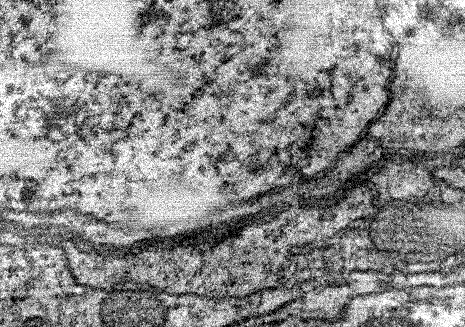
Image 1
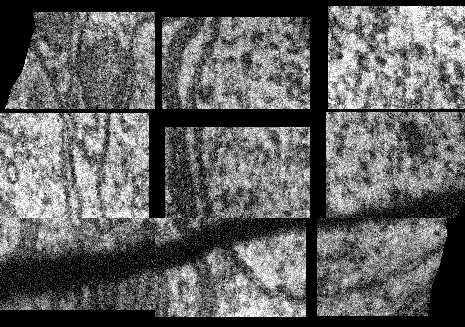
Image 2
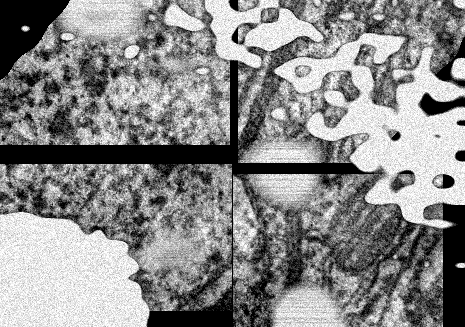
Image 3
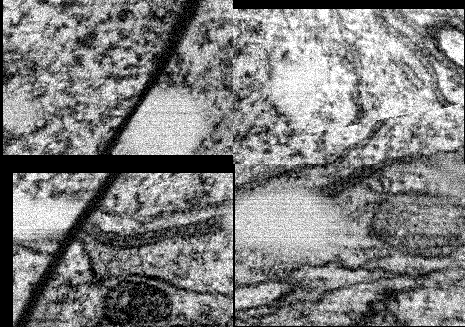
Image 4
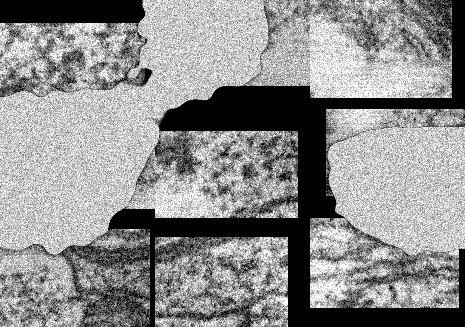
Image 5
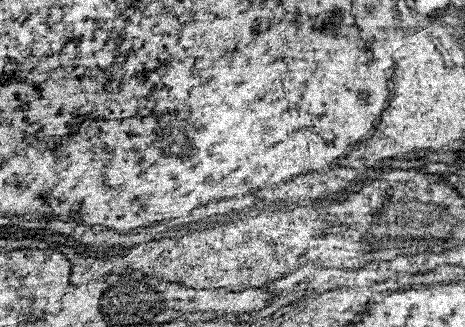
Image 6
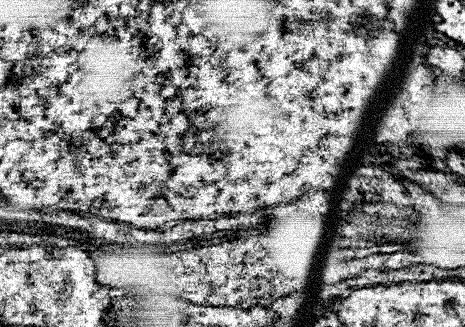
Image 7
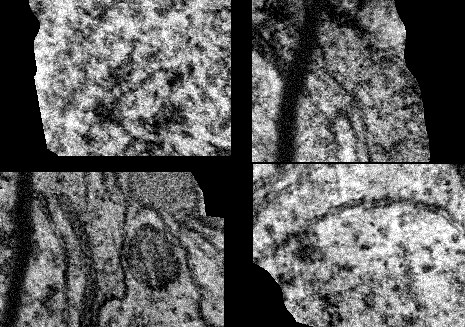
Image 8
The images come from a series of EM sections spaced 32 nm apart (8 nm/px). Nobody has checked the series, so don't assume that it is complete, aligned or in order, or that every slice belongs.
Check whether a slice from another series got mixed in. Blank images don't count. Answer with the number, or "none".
none

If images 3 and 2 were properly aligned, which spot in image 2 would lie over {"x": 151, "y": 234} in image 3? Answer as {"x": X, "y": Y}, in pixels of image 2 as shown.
{"x": 275, "y": 82}

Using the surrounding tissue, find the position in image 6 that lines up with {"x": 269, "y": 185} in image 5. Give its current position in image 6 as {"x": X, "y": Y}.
{"x": 293, "y": 156}

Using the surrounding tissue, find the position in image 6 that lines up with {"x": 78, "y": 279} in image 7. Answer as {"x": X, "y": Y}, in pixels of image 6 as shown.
{"x": 53, "y": 281}

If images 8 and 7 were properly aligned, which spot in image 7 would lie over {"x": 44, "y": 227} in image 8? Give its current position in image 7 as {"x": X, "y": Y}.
{"x": 182, "y": 212}

